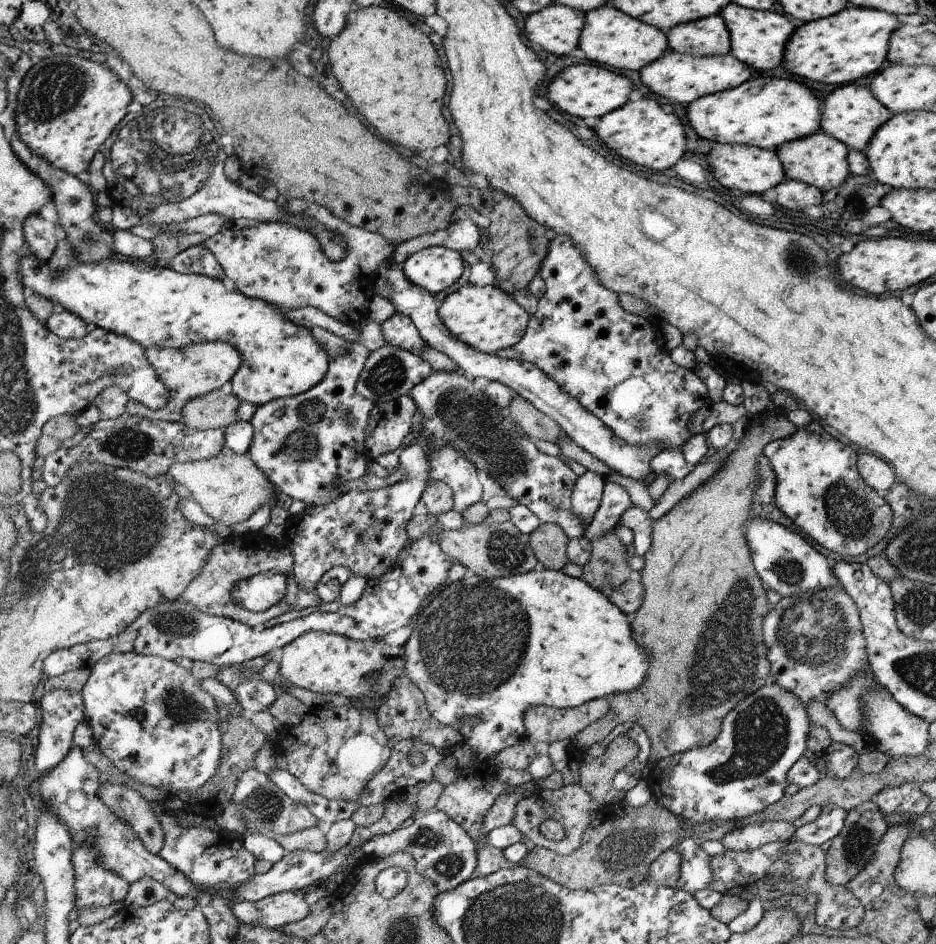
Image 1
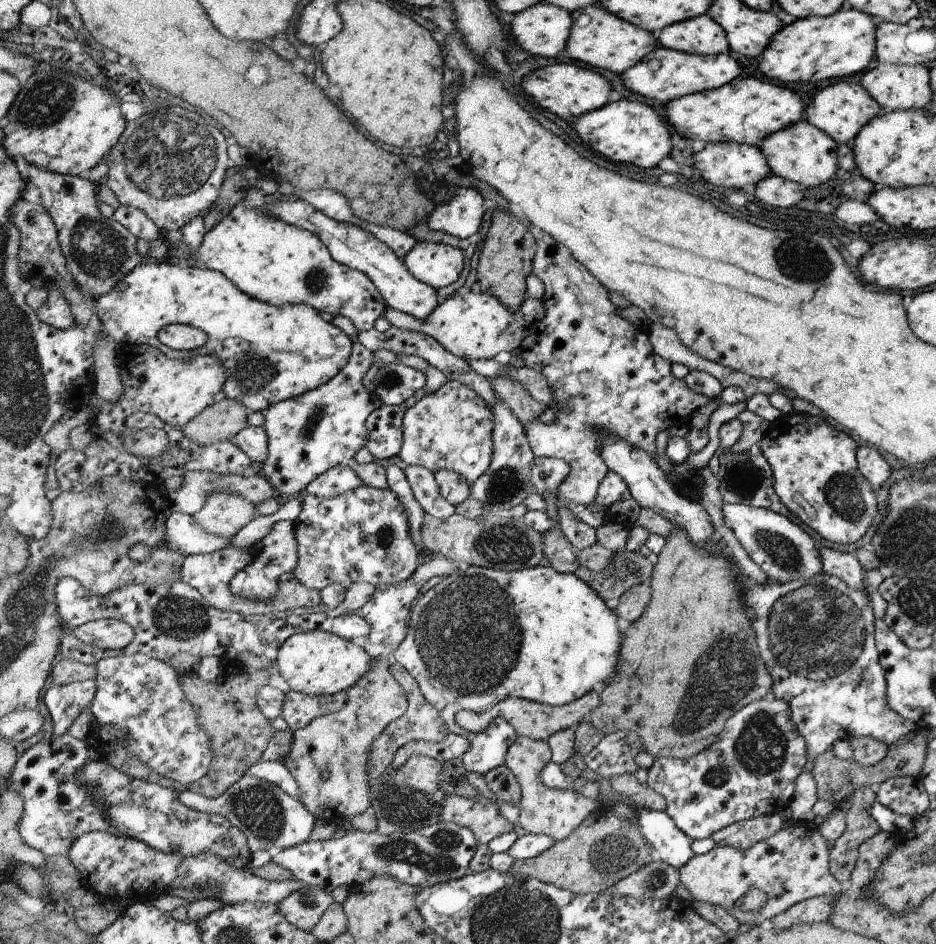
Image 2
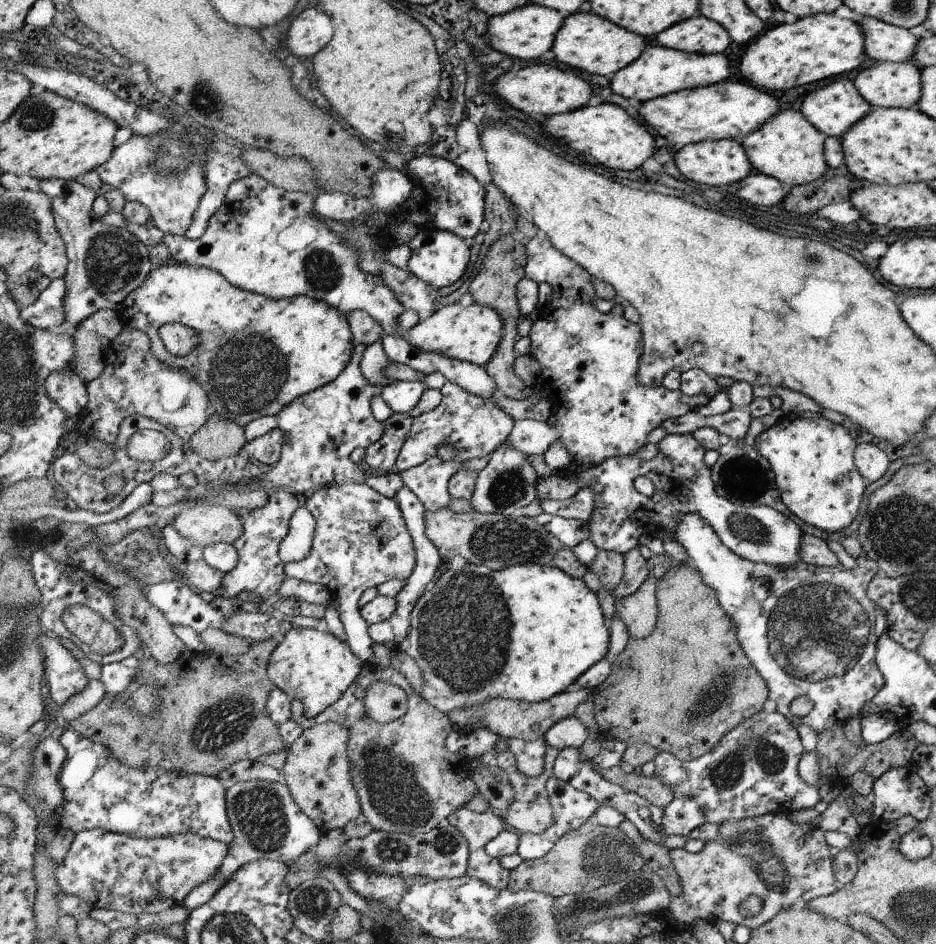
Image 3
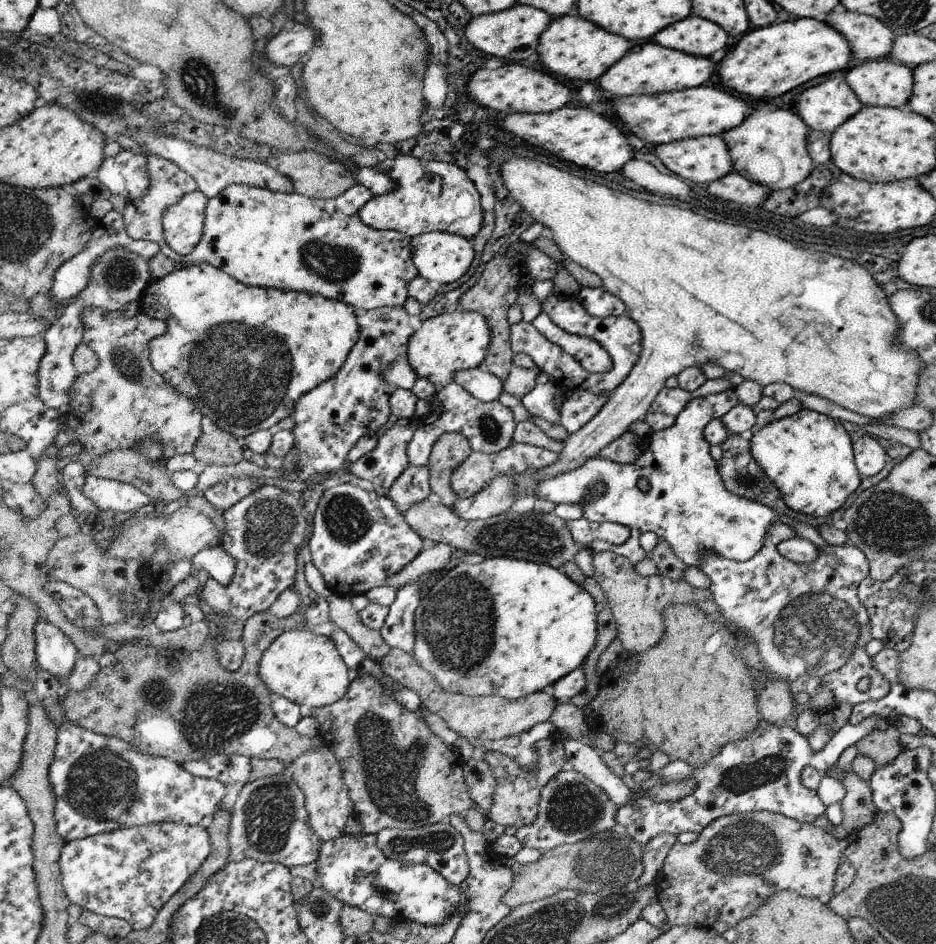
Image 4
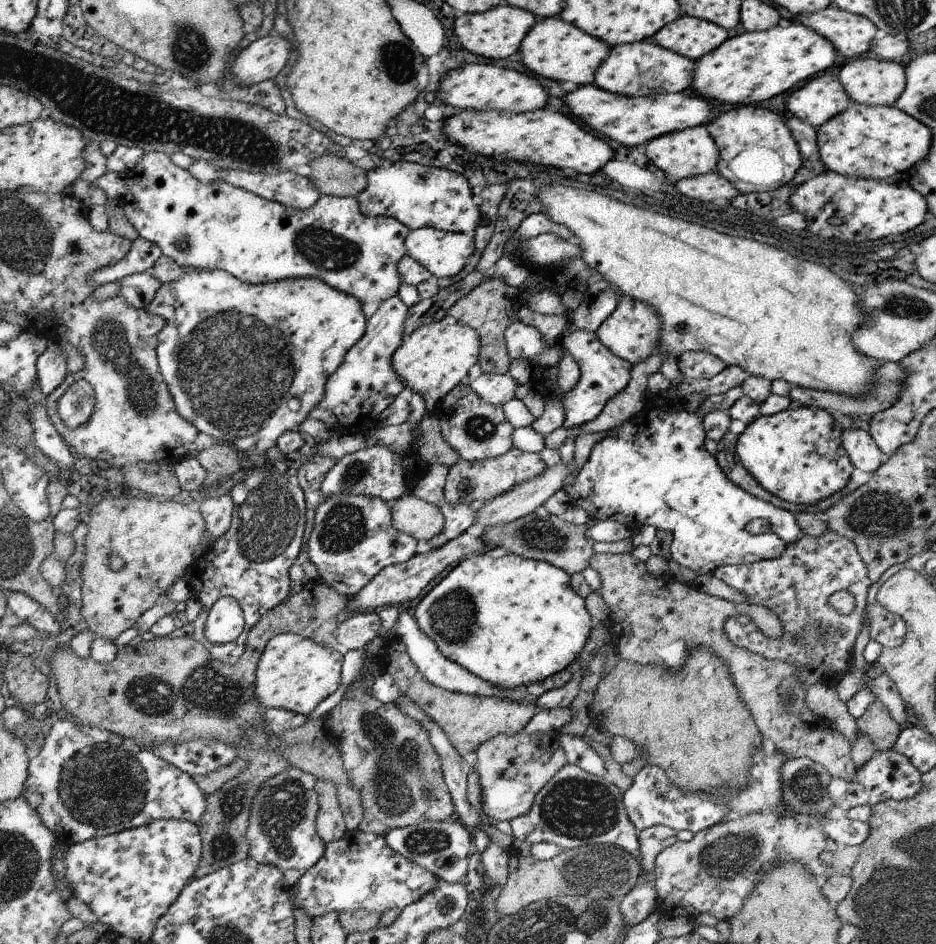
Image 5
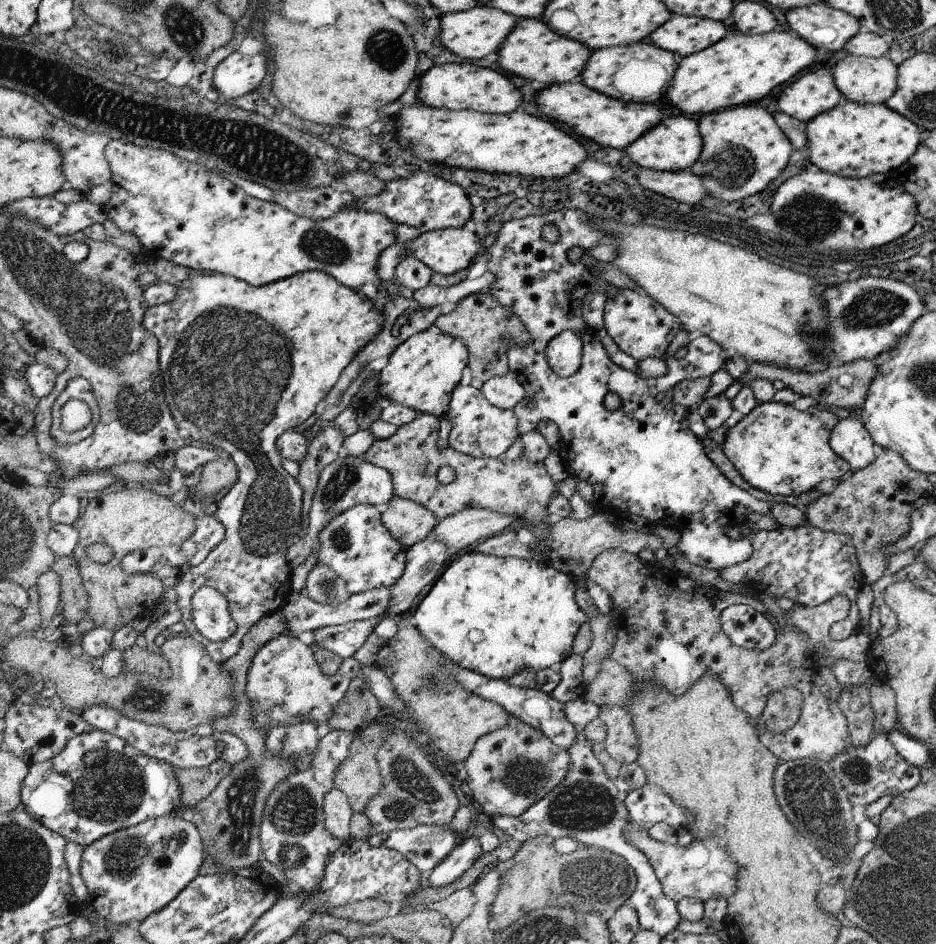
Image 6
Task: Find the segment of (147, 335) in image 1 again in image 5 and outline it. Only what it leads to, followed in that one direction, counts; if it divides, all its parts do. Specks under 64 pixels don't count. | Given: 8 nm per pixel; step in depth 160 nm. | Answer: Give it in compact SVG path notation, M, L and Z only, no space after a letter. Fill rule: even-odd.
M188 270L184 277L179 281L163 284L160 289L156 300L149 304L146 310L154 316L160 316L167 322L166 328L159 334L160 348L159 348L159 361L161 364L161 370L170 386L172 394L175 395L175 401L179 410L179 413L187 418L192 424L195 424L200 431L198 434L198 451L211 448L215 442L228 443L233 446L243 457L247 456L246 465L243 465L245 475L243 480L238 482L232 487L229 495L232 497L234 503L234 512L232 513L232 520L230 528L226 531L224 536L221 536L218 540L215 540L212 547L207 554L201 554L197 560L194 561L192 566L186 574L190 586L194 592L196 600L202 604L201 612L196 621L194 621L195 632L194 637L200 641L200 644L218 661L225 665L233 665L239 661L239 658L243 656L244 649L247 646L247 638L249 636L249 630L252 629L261 618L268 612L278 606L281 602L284 602L290 594L290 578L288 578L288 570L290 566L294 564L296 556L298 556L298 550L302 546L302 536L304 536L304 524L306 524L306 505L304 502L304 494L296 494L296 490L290 488L290 480L286 480L286 476L280 476L280 472L277 468L267 469L269 464L267 453L272 446L277 444L281 434L287 431L296 431L298 424L308 416L308 412L312 412L316 405L323 400L324 386L326 382L330 380L332 376L340 369L348 352L363 338L362 334L367 332L366 318L362 314L362 308L360 308L360 302L356 300L354 295L346 294L344 291L333 288L327 282L324 282L319 278L295 278L286 279L271 283L264 283L259 285L251 285L250 283L242 282L235 275L230 274L225 270ZM229 596L235 598L243 610L245 618L245 627L242 634L234 641L226 644L212 644L204 634L204 625L207 620L207 614L211 612L211 606L215 604L219 598Z

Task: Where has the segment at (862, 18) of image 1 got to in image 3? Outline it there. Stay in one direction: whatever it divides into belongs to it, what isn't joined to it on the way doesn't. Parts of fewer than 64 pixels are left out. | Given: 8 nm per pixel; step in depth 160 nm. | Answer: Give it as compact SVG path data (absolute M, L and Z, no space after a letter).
M835 12L820 13L798 19L794 24L769 25L763 34L746 45L738 70L743 78L742 82L774 94L774 92L784 92L796 86L814 86L815 82L820 82L820 80L848 74L854 68L858 68L866 56L863 31L855 18L843 19Z

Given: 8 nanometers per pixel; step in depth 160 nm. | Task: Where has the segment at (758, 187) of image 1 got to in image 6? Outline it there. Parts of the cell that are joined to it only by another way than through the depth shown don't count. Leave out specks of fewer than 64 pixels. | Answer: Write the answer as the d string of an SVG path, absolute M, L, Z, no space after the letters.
M670 113L663 118L653 129L647 130L634 144L625 149L626 155L630 156L631 160L638 164L639 167L652 169L655 171L685 171L691 170L691 166L699 160L699 156L703 152L703 135L699 131L698 118L691 118L687 115L679 113Z

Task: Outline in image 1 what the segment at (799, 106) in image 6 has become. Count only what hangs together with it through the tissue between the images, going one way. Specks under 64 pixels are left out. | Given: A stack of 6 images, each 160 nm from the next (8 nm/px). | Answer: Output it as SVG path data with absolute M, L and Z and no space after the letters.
M850 83L832 88L828 93L823 104L823 121L820 122L820 128L849 148L864 152L880 126L886 124L892 116L894 116L893 112L872 94L871 89Z

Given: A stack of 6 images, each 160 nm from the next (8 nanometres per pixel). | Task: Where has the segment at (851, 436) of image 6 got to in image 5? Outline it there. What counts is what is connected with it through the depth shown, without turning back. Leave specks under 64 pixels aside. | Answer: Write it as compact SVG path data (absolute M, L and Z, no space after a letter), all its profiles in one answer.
M844 429L842 443L851 462L862 472L874 472L885 461L883 451L863 429Z

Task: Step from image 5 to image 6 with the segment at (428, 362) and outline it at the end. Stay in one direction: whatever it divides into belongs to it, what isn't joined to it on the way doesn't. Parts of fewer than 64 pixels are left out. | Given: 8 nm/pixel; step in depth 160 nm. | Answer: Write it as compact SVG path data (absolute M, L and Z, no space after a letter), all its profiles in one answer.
M433 324L429 329L412 335L388 357L386 366L378 372L377 392L382 400L442 419L448 414L450 394L458 387L466 366L468 349L460 339L442 333L436 325Z

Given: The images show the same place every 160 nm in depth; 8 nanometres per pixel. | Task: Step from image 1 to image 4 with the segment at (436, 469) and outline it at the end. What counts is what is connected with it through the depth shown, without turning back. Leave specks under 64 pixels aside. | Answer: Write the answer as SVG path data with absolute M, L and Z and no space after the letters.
M450 382L430 399L428 416L421 421L412 441L407 447L407 458L413 466L427 466L436 440L444 432L462 434L473 452L497 454L513 443L513 434L517 426L515 415L499 400L483 402L475 398L458 383Z

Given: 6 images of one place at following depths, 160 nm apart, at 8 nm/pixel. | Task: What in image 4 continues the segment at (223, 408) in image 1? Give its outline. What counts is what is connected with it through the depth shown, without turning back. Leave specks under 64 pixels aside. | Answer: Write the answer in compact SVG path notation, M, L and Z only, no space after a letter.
M217 429L202 434L194 455L207 465L236 465L243 460L243 442L234 434Z

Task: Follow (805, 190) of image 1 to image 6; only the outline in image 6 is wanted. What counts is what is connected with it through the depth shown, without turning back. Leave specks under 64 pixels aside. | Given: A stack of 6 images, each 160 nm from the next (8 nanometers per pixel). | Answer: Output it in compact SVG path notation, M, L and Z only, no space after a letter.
M638 167L636 180L662 196L668 196L678 202L690 202L696 204L702 198L708 196L704 185L698 175L686 169L685 171L655 171Z

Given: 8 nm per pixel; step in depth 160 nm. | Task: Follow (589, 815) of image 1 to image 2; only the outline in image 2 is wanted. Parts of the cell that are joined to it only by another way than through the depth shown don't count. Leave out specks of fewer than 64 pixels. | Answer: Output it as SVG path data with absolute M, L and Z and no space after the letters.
M517 737L505 754L505 765L514 773L521 786L519 814L515 821L528 833L550 835L555 842L564 840L589 814L600 807L599 802L578 794L572 785L565 791L546 786L541 779L542 769L552 761L552 750L547 741Z

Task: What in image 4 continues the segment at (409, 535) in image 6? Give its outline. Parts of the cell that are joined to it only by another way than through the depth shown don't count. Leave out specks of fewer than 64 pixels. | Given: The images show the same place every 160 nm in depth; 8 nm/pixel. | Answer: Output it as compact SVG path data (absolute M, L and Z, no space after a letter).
M431 497L412 504L408 511L403 512L403 516L420 539L429 538L434 543L448 544L456 550L457 555L474 553L484 559L510 557L561 569L566 562L573 562L581 549L587 548L576 542L566 530L566 522L553 513L538 514L533 511L519 514L510 511L488 519L464 520L456 516L452 508Z

